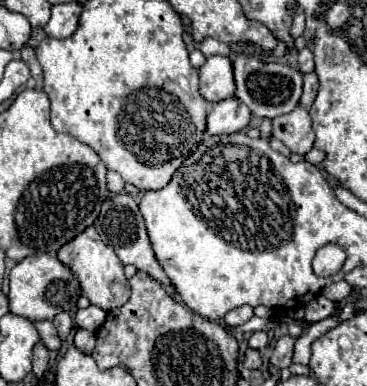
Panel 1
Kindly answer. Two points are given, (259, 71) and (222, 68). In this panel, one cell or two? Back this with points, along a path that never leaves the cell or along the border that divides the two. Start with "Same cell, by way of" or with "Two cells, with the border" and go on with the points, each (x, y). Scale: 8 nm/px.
Two cells, with the border (231, 57), (232, 70), (236, 85), (233, 97)

